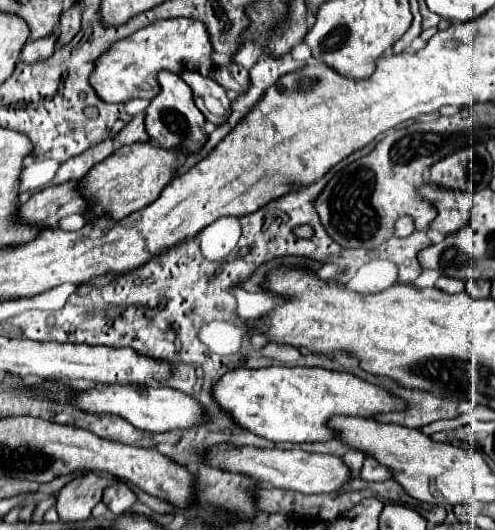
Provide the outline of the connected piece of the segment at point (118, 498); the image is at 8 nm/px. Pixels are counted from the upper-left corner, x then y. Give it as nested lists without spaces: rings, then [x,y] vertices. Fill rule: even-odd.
[[[115,482],[103,490],[103,504],[115,514],[127,512],[135,500],[137,496],[125,482]]]

